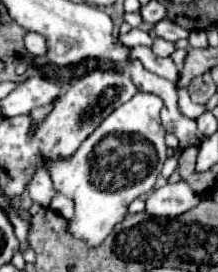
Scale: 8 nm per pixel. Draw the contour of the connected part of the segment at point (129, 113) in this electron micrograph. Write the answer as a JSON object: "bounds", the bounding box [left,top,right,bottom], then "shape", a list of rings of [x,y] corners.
{"bounds":[41,92,167,248],"shape":[[[137,92],[129,102],[115,108],[95,128],[95,132],[91,136],[87,136],[87,140],[73,152],[71,158],[61,158],[55,162],[49,162],[49,158],[45,158],[45,156],[41,158],[41,164],[45,166],[45,170],[49,172],[49,176],[53,180],[53,188],[75,202],[75,216],[67,220],[67,232],[71,236],[83,240],[89,248],[99,246],[113,232],[115,224],[119,224],[127,216],[127,206],[135,198],[153,190],[155,180],[161,174],[161,168],[165,162],[165,150],[167,150],[165,130],[159,120],[161,106],[163,106],[163,100],[159,96],[147,94],[147,92]]]}

